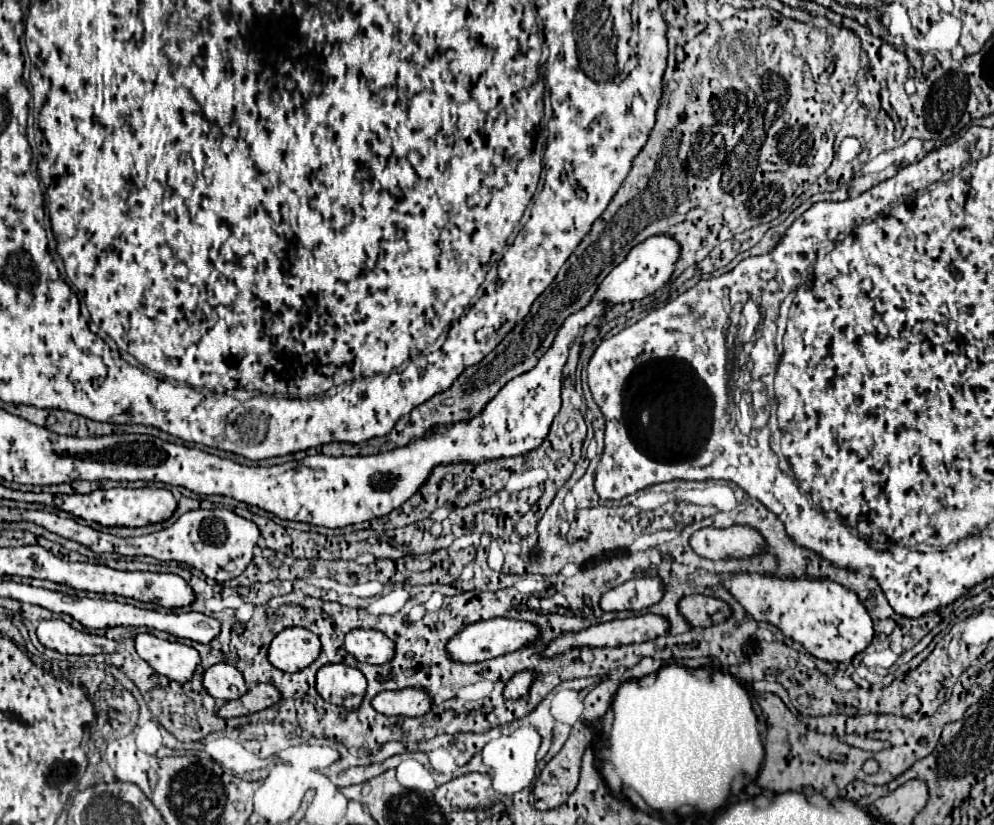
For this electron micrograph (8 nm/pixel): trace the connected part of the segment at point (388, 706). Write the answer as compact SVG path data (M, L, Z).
M399 688L373 698L373 708L387 716L423 716L431 706L433 700L425 688Z

